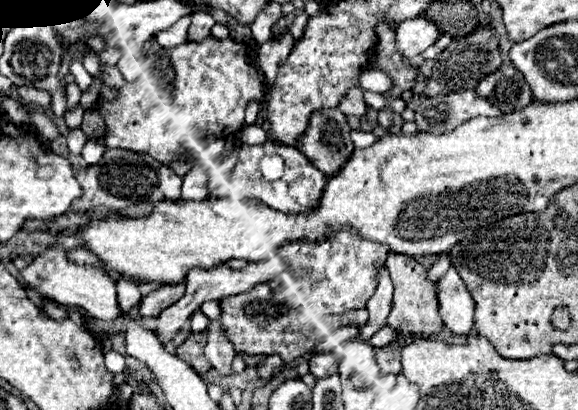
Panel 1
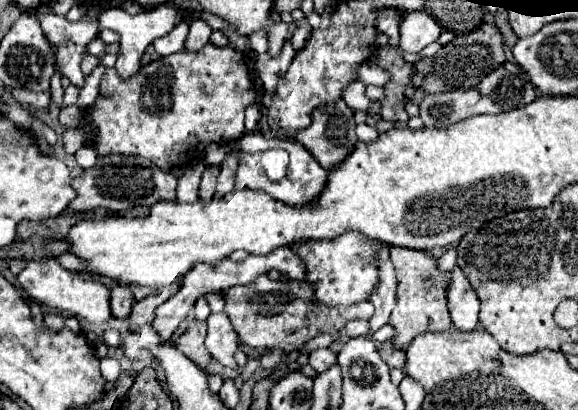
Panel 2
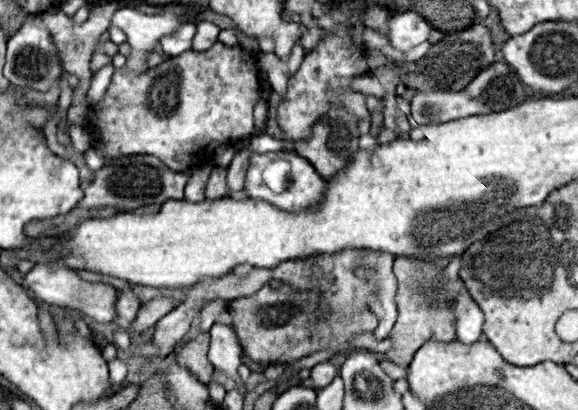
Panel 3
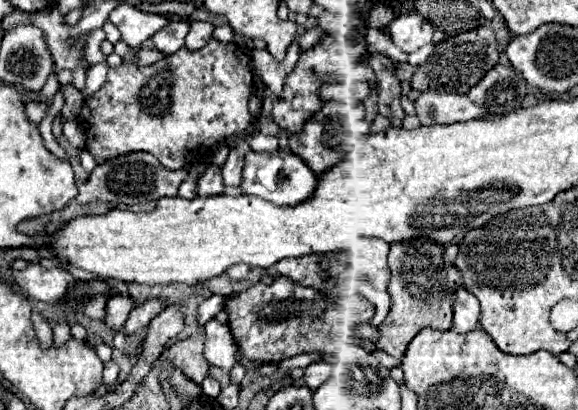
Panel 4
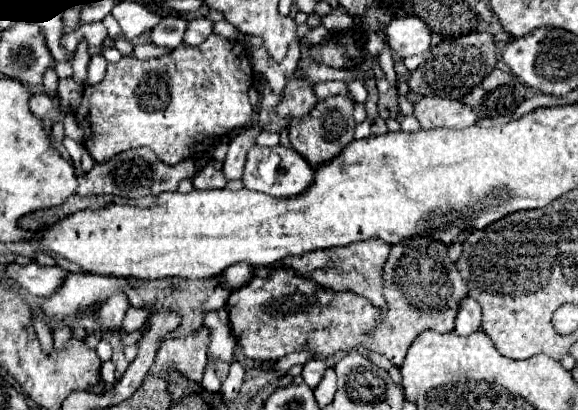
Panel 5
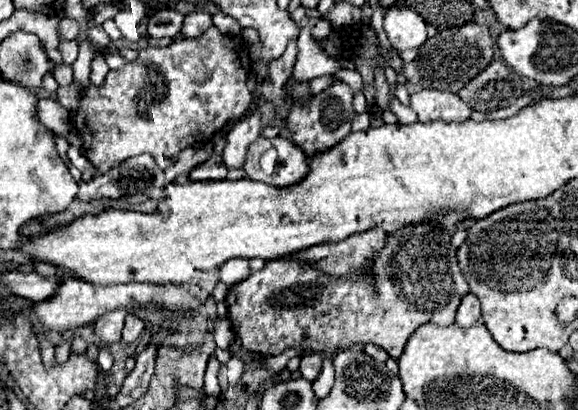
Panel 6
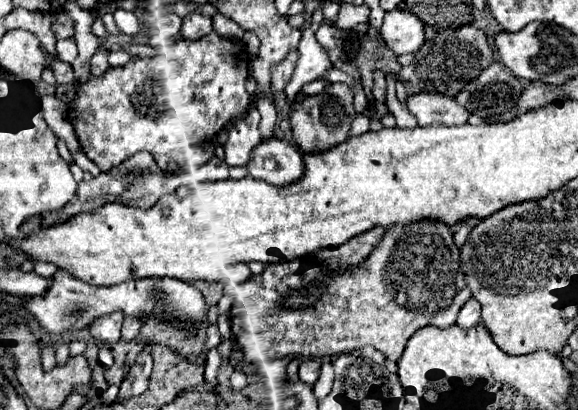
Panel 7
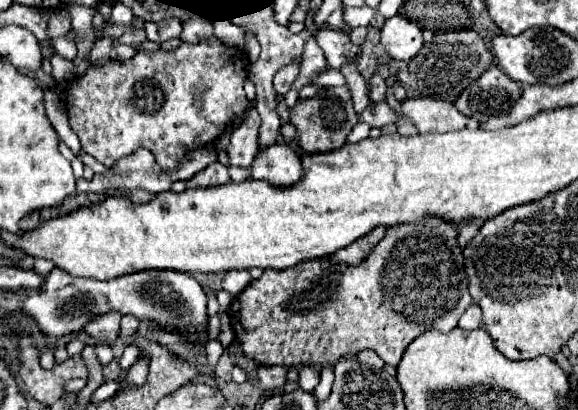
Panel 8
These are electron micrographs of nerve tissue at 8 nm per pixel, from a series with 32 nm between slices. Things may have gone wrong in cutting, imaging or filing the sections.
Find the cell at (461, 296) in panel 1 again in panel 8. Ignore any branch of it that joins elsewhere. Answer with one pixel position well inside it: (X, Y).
(472, 317)

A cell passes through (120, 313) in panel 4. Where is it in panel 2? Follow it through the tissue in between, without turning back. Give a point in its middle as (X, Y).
(123, 299)

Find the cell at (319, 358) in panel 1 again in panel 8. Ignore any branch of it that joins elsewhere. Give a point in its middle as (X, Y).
(309, 378)

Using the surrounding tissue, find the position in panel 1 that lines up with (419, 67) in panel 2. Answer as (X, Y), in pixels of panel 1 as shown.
(414, 71)

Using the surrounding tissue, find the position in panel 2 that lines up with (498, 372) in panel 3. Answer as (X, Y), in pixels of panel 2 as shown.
(496, 360)

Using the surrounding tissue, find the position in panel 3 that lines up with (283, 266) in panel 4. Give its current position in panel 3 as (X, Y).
(288, 268)

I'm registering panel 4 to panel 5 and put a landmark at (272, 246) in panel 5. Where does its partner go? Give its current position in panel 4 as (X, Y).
(272, 250)

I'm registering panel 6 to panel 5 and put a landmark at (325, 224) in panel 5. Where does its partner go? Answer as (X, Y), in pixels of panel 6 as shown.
(324, 217)

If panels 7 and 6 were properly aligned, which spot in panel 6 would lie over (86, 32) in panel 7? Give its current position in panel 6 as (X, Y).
(86, 34)

